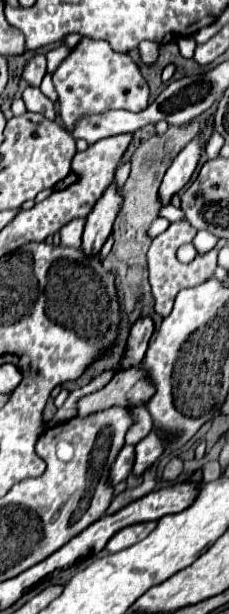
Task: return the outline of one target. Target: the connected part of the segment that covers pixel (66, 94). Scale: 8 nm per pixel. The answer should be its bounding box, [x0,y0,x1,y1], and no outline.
[52,37,148,131]

